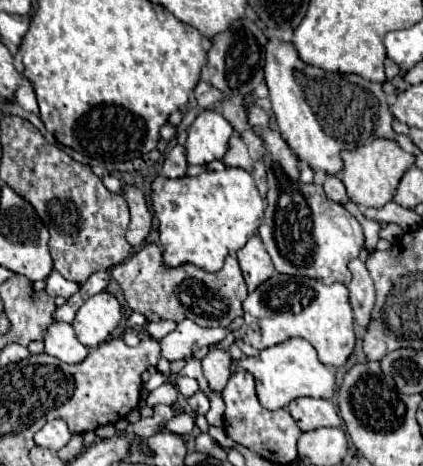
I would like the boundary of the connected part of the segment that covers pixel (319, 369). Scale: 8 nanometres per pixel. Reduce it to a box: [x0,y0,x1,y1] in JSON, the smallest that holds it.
[238,338,334,410]

